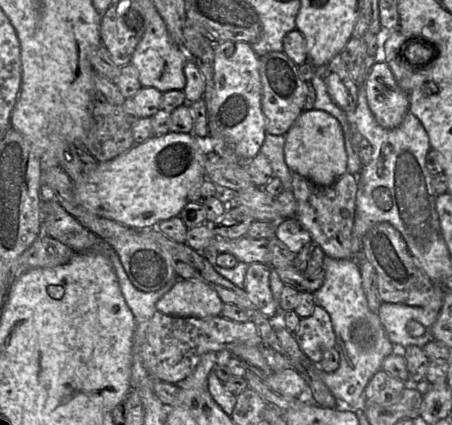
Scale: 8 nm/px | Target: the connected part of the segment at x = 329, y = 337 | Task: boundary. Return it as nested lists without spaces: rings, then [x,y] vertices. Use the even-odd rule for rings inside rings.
[[[315,305],[311,316],[300,320],[294,338],[302,352],[318,366],[325,354],[335,347],[335,333],[329,314]]]

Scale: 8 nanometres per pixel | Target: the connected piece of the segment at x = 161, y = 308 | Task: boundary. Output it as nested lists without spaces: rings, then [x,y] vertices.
[[[178,279],[174,287],[156,304],[156,311],[176,318],[205,319],[221,314],[224,303],[217,293],[206,283],[199,280]]]

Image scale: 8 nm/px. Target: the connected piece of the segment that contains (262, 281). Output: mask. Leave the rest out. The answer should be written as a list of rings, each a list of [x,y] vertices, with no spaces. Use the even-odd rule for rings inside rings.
[[[252,263],[248,265],[244,280],[244,291],[250,301],[269,320],[277,313],[270,289],[270,272],[271,268],[268,265]]]

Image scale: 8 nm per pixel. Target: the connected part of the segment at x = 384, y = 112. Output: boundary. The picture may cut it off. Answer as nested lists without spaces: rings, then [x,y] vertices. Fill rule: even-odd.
[[[386,62],[374,63],[365,81],[368,107],[379,125],[398,127],[409,111],[409,97],[397,84]]]

